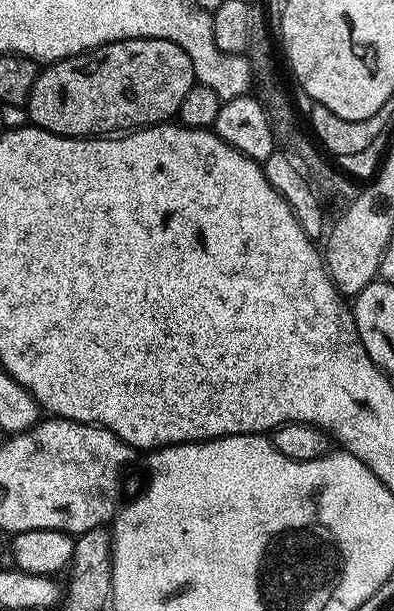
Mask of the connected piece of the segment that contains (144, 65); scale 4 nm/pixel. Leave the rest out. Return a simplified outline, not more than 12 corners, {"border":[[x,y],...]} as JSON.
{"border":[[165,39],[49,63],[27,113],[55,135],[167,123],[197,86]]}

